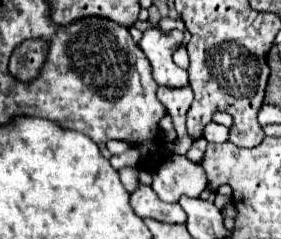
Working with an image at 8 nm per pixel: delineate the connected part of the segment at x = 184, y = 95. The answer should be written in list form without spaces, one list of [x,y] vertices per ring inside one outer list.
[[[161,85],[157,89],[157,97],[163,103],[163,107],[167,109],[167,113],[173,117],[173,125],[175,125],[175,131],[177,131],[179,141],[181,141],[175,147],[175,153],[185,155],[187,149],[191,147],[191,139],[187,137],[187,131],[185,131],[185,113],[193,101],[193,91],[189,85],[183,89],[167,89]]]

